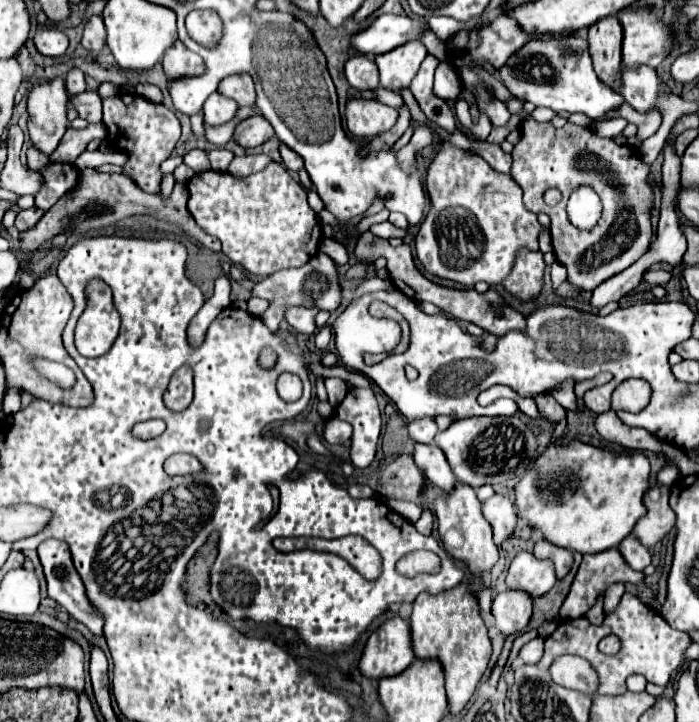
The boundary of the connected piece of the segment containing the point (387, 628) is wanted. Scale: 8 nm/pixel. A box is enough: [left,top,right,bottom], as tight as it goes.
[359,616,413,680]

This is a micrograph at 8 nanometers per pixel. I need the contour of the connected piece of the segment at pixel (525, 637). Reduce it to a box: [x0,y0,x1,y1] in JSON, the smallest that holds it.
[509,630,537,660]

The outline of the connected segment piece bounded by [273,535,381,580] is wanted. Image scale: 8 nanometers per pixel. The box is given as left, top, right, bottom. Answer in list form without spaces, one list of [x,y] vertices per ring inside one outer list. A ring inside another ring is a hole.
[[[349,535],[332,540],[321,540],[321,538],[277,538],[273,540],[273,546],[279,552],[293,552],[293,550],[323,550],[333,552],[347,560],[363,578],[377,580],[381,574],[381,556],[377,550],[365,542],[365,538],[357,535]]]

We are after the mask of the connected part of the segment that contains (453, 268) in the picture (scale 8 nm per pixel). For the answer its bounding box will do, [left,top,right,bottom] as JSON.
[415,142,541,288]

